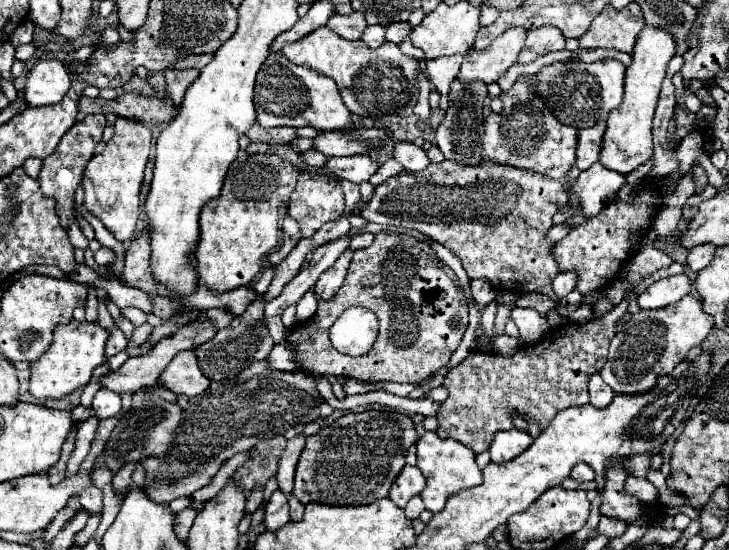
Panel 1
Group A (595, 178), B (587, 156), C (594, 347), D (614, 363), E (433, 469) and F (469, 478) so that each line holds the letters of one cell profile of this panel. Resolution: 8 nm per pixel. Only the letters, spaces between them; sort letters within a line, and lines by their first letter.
A
B
C
D
E F

